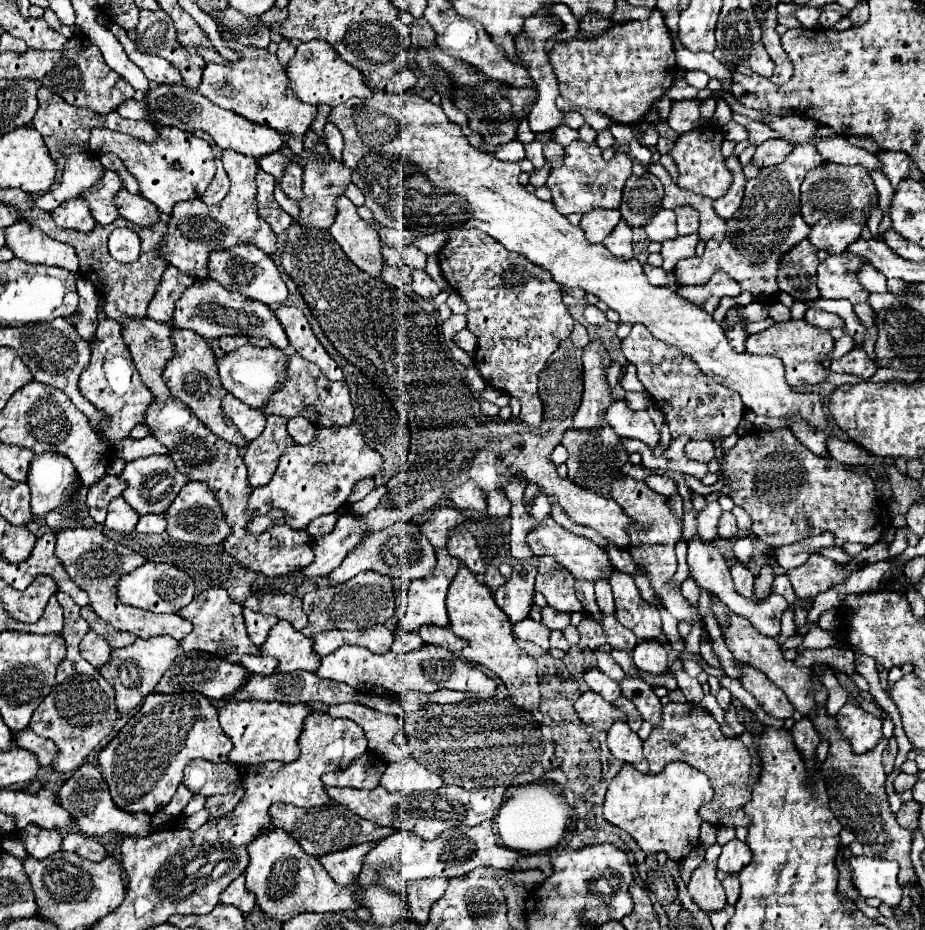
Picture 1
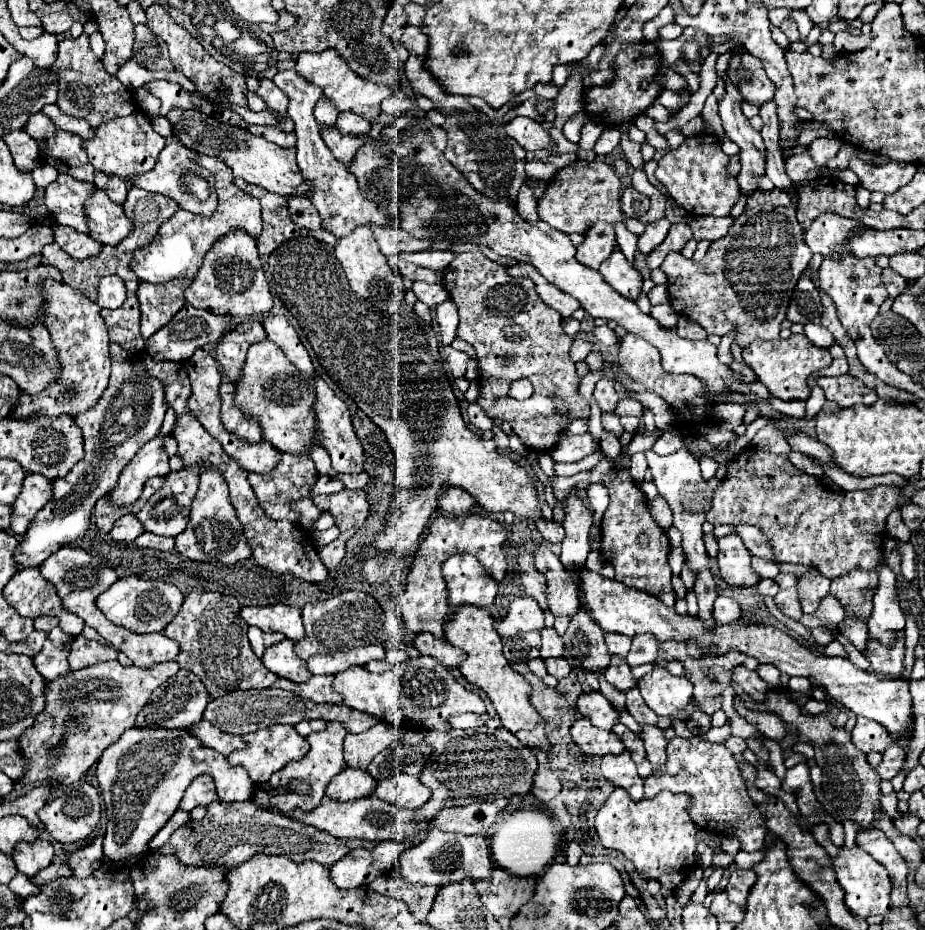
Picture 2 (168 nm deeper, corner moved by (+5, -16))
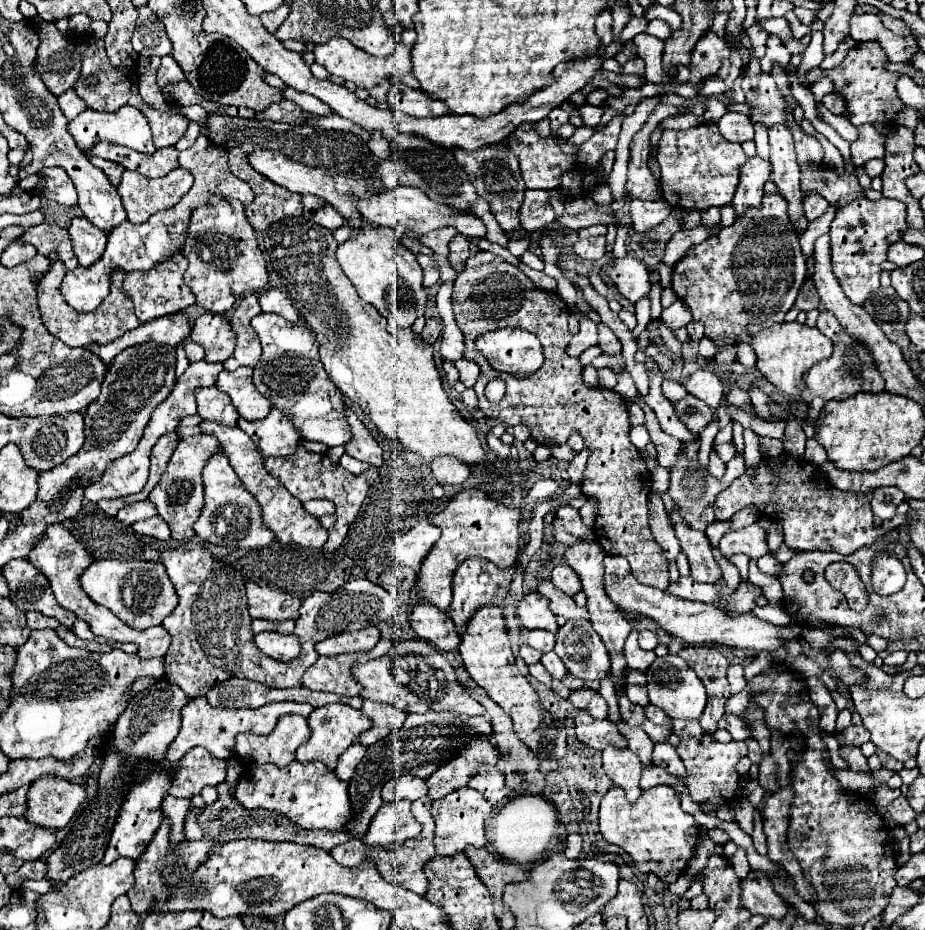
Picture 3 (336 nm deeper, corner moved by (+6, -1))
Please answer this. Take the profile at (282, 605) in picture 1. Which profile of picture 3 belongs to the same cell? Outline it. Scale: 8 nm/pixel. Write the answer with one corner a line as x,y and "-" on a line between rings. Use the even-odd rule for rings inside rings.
247,581
245,587
247,587
247,603
251,617
269,621
299,619
301,599
297,595
269,587
259,587
253,581

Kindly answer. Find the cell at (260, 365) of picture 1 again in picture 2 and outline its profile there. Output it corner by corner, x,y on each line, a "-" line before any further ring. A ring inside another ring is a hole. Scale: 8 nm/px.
262,340
250,346
248,360
244,364
242,380
236,384
238,392
234,394
234,400
238,406
252,418
262,422
262,438
270,440
280,452
290,454
308,454
314,446
318,446
318,424
314,416
314,376
300,372
286,356
284,352
270,340

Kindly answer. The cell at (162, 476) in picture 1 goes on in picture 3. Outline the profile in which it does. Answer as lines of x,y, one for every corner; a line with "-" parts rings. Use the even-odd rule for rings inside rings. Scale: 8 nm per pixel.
193,435
181,439
165,473
161,475
155,489
149,493
149,501
155,505
157,515
163,517
171,527
173,539
191,539
193,537
193,521
197,521
203,505
203,489
201,489
201,469
205,461
219,449
219,441
213,435

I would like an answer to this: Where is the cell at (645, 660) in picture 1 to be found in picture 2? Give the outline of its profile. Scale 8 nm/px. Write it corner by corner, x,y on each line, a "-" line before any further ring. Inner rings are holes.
656,666
650,674
638,680
638,690
644,702
658,714
676,720
690,720
694,714
692,706
692,684
684,676
672,676
666,668

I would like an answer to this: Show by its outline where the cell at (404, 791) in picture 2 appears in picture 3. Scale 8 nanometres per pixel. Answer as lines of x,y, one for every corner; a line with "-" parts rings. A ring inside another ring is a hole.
399,775
389,779
383,785
383,803
393,803
399,799
421,799
427,793
427,785
421,777
413,777
413,775

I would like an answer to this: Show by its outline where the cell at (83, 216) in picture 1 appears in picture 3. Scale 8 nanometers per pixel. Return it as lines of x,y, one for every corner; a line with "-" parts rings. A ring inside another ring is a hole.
75,217
69,225
69,237
79,265
89,267
101,259
101,253
105,251
107,243
107,233
97,229
91,221
87,221
85,217

